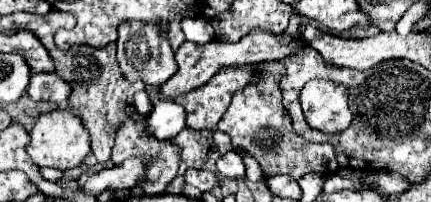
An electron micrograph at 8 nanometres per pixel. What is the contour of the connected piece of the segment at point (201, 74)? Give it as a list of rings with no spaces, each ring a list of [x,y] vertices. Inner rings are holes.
[[[250,31],[246,37],[242,37],[238,43],[222,43],[222,41],[210,41],[206,45],[194,45],[190,41],[184,41],[180,49],[176,51],[176,63],[178,71],[160,87],[160,93],[166,99],[174,99],[176,95],[184,95],[196,87],[202,87],[202,83],[208,83],[212,75],[222,67],[234,67],[244,63],[262,63],[262,61],[276,61],[284,55],[292,55],[296,51],[296,45],[304,43],[296,37],[296,43],[282,45],[276,35],[268,31]]]

